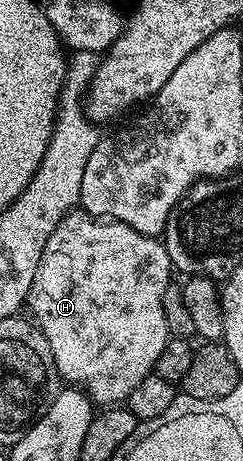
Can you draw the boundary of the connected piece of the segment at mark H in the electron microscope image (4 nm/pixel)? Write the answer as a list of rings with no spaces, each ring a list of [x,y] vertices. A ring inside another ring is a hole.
[[[80,209],[70,211],[63,217],[63,221],[59,221],[59,225],[55,225],[55,233],[51,233],[51,237],[47,237],[43,257],[39,257],[37,262],[35,281],[31,281],[29,290],[27,311],[30,311],[28,314],[31,316],[32,322],[37,324],[43,337],[47,337],[47,345],[51,345],[57,373],[66,384],[76,387],[78,391],[84,391],[94,404],[121,405],[128,400],[131,389],[135,389],[135,385],[139,385],[139,381],[143,381],[143,377],[154,374],[159,361],[159,353],[163,353],[163,349],[171,337],[167,329],[167,317],[163,317],[163,293],[171,286],[169,271],[171,272],[171,264],[164,242],[160,238],[144,235],[131,229],[131,225],[118,223],[116,219],[102,219],[96,215],[89,215]]]

